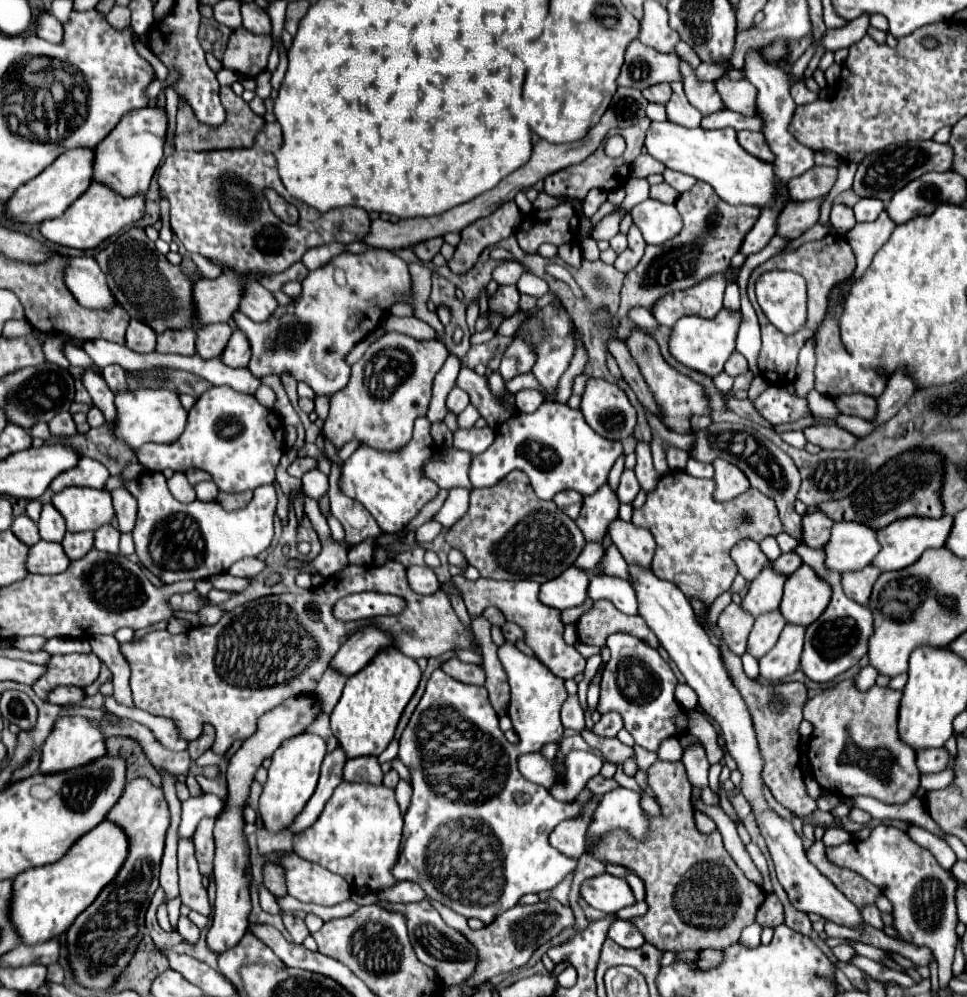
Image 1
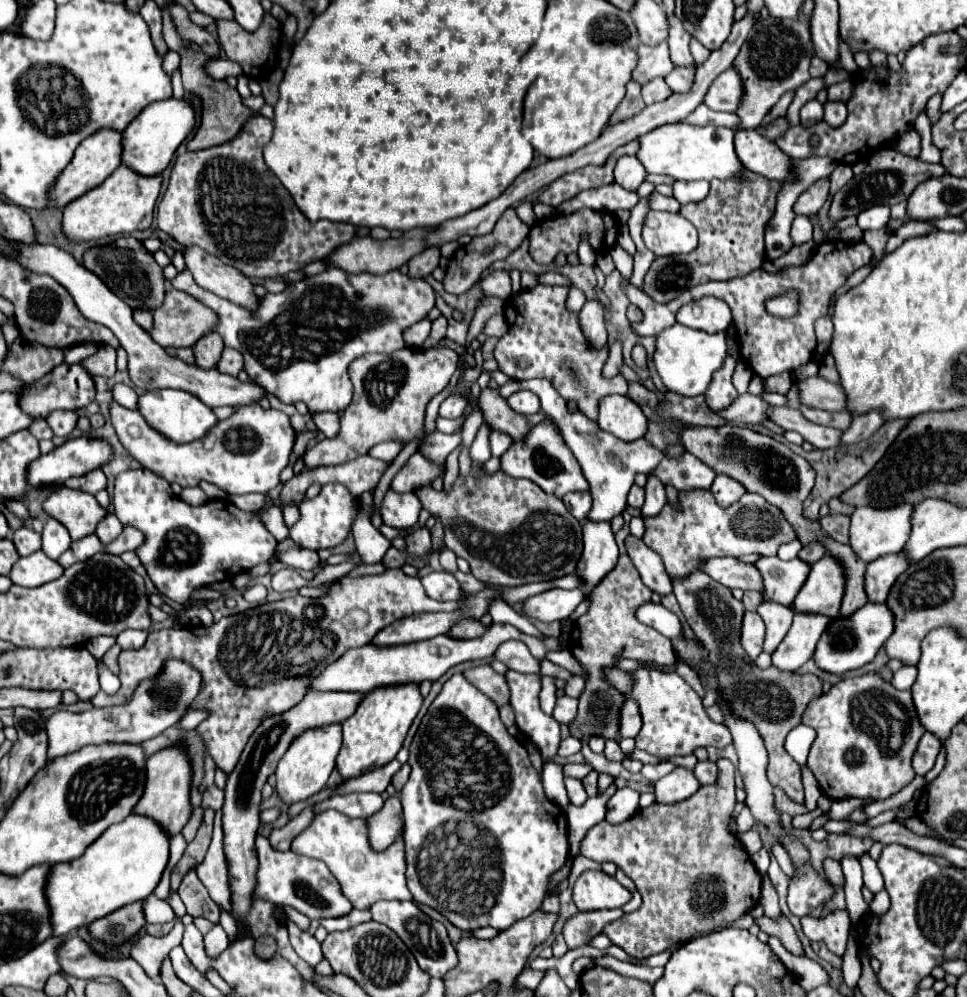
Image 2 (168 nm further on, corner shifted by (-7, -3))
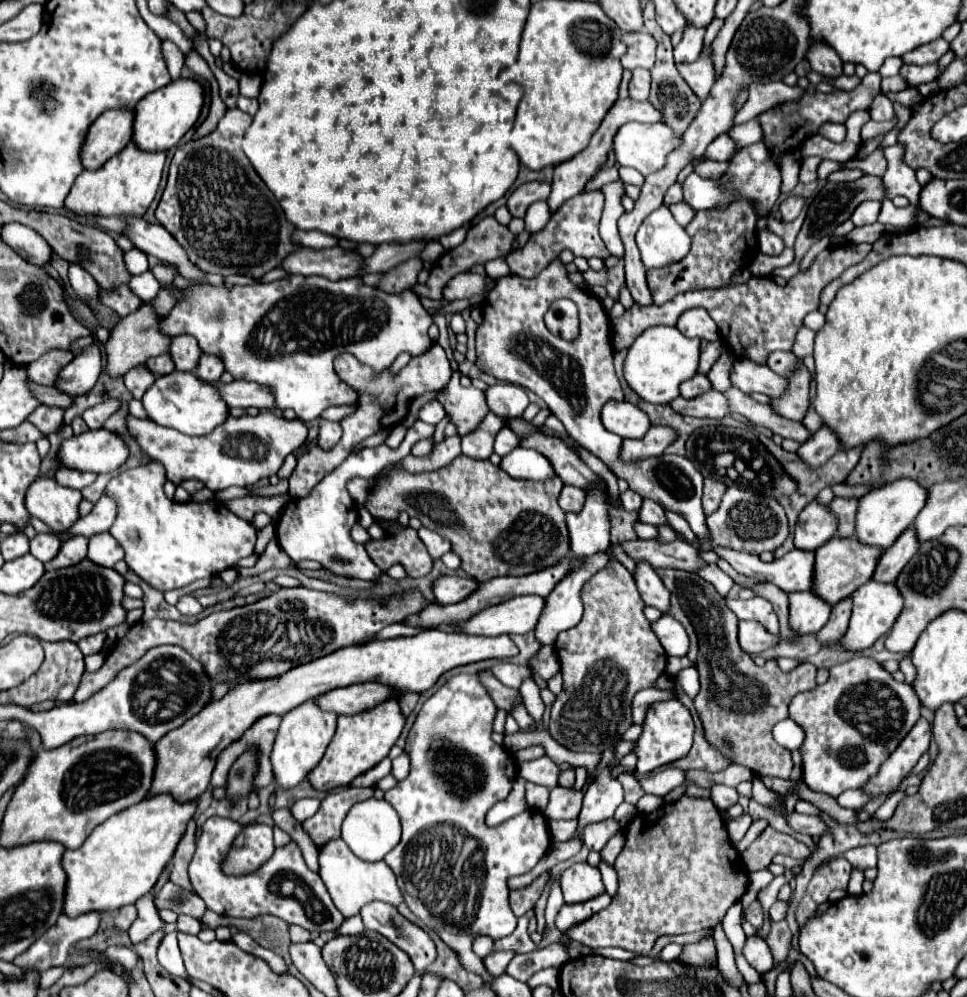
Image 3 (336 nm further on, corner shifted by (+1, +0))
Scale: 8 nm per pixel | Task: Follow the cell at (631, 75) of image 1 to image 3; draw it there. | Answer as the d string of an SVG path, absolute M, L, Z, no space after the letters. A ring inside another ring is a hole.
M625 33L623 37L629 37L627 41L627 53L625 57L621 57L621 65L625 69L651 69L655 63L655 49L657 49L657 41L647 33Z

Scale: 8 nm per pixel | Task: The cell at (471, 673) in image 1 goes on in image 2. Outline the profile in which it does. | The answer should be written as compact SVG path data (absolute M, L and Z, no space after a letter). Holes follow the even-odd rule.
M477 666L465 672L465 678L479 688L483 694L487 694L497 706L505 706L509 702L509 686L505 676L497 674L491 666Z

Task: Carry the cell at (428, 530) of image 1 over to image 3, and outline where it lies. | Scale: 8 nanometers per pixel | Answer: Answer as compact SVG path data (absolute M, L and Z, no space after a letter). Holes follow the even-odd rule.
M411 527L381 541L371 539L365 549L381 571L387 571L391 565L399 563L405 567L409 577L423 577L433 567L433 559L429 557L423 541L417 537L417 531Z

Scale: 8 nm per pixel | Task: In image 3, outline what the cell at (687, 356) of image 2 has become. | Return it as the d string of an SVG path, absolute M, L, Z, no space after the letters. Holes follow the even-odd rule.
M655 325L645 329L625 359L625 379L631 389L649 403L669 403L679 397L679 385L697 373L701 339L685 337L677 327Z

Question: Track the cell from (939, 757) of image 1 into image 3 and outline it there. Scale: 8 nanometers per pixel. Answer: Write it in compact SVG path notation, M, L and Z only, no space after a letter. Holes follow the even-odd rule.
M919 719L915 727L909 731L909 735L901 741L897 751L891 753L889 761L881 765L881 773L877 773L877 777L873 777L873 781L869 781L869 785L865 785L863 789L869 791L873 797L877 797L899 787L899 783L921 759L921 755L927 753L929 743L931 743L931 725L925 719Z

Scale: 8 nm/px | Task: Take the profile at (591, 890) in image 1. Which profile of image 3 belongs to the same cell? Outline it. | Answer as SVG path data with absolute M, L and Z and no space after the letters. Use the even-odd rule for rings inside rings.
M575 863L561 875L561 889L565 903L583 903L605 893L605 885L597 867L589 863Z

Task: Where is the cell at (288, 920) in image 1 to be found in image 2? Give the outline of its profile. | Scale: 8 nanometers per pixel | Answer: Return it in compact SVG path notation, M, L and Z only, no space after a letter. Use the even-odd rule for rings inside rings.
M289 922L289 938L291 946L299 958L303 958L311 968L315 968L323 960L321 944L309 932L301 932L293 922Z

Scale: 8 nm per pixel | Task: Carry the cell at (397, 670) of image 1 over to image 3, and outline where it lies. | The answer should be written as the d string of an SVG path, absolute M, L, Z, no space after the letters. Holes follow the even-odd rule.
M389 697L387 701L375 705L373 709L365 709L355 715L339 715L337 733L329 743L325 757L321 759L321 765L317 765L317 769L313 769L313 773L307 779L319 791L329 791L335 787L349 785L351 779L369 771L389 755L391 747L401 735L403 725L405 725L405 715L401 713L397 697Z

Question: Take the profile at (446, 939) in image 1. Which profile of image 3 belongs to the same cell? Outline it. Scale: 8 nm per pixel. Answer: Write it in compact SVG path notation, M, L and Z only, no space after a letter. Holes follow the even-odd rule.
M385 901L367 903L361 909L361 917L365 929L385 935L391 943L405 951L411 957L415 971L423 973L437 959L437 949L431 935L419 925L405 919L395 905Z

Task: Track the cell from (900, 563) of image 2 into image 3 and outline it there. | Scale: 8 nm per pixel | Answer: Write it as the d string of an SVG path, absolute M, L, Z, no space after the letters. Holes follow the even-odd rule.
M905 529L899 539L881 553L875 573L871 579L879 581L879 583L893 583L897 579L897 573L901 573L901 569L909 563L909 559L917 553L919 549L919 541L917 537L913 537L913 529Z

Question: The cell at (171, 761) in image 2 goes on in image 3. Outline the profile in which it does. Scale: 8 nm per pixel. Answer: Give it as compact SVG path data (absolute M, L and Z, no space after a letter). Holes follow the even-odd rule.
M427 629L413 637L395 637L395 639L373 639L363 645L341 647L331 655L325 655L317 661L299 665L281 677L273 677L273 681L251 681L243 685L235 685L229 693L205 705L195 717L185 721L181 727L169 731L155 743L155 773L149 789L149 797L157 797L161 793L171 793L171 797L179 803L197 801L203 791L209 787L209 777L213 771L213 761L221 751L223 739L225 747L241 737L241 733L259 717L275 713L283 715L297 705L315 699L337 687L347 687L355 683L381 683L397 691L427 691L435 685L435 681L449 669L483 661L483 659L503 659L517 655L519 649L509 639L509 635L483 637L483 635L467 635L467 633L445 633L439 629Z

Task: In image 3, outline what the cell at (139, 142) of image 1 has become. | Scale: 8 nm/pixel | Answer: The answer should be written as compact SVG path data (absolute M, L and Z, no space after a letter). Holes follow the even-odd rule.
M177 79L169 85L149 93L135 107L133 119L133 143L147 153L167 151L179 143L179 139L195 125L203 107L203 87L193 79Z

